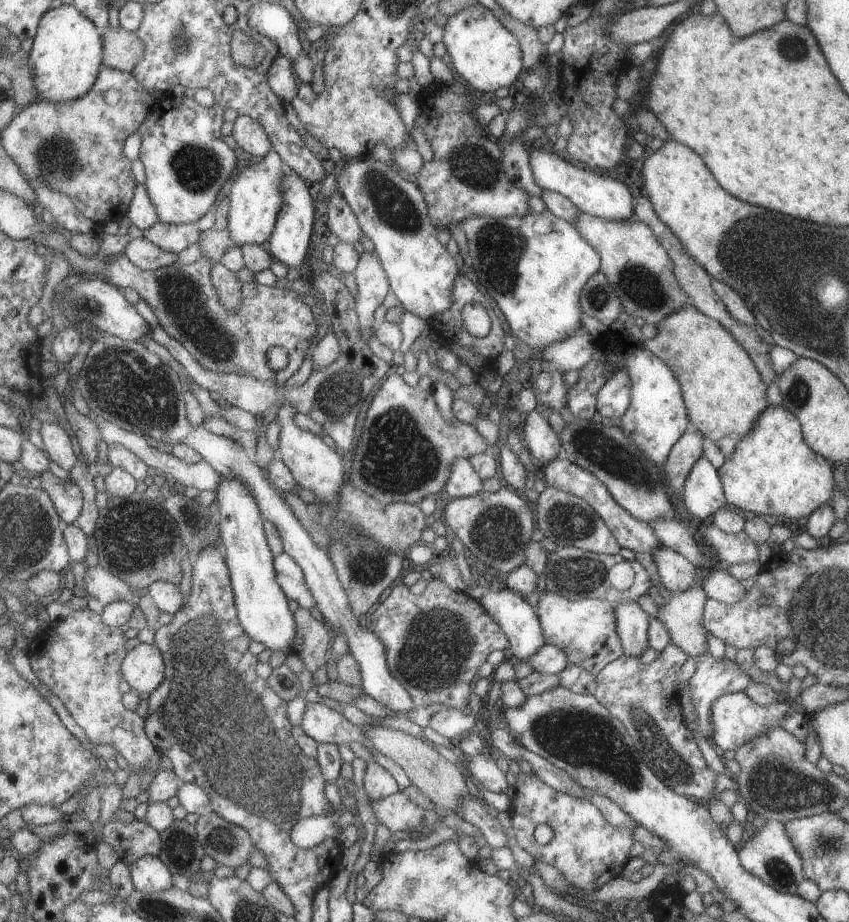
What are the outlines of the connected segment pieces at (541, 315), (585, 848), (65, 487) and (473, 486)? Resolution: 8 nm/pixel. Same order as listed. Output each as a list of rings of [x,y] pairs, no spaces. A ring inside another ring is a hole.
[[[544,209],[523,216],[467,217],[459,225],[467,236],[469,248],[477,250],[479,268],[474,270],[476,280],[485,288],[488,296],[495,300],[511,335],[519,342],[542,349],[549,343],[577,332],[579,320],[583,316],[578,303],[579,293],[588,278],[598,271],[600,256],[579,236],[570,222]]]
[[[518,773],[514,784],[515,798],[510,799],[507,815],[512,824],[512,837],[535,861],[554,866],[575,889],[595,890],[616,876],[621,876],[633,844],[633,831],[625,827],[613,827],[593,806],[591,801],[569,796],[547,786],[534,773]],[[537,824],[546,824],[553,831],[546,845],[533,839]]]
[[[49,470],[42,472],[38,477],[41,482],[39,488],[49,495],[62,525],[72,524],[82,509],[80,488],[69,479],[55,477]]]
[[[457,457],[450,464],[443,495],[447,499],[454,499],[477,494],[482,490],[481,482],[479,475],[472,469],[469,459]]]

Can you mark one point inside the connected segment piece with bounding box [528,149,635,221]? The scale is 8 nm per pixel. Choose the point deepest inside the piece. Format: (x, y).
(599, 195)

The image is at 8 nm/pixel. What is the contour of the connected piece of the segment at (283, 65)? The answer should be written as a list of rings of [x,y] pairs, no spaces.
[[[278,54],[268,68],[269,88],[283,103],[296,101],[295,96],[299,82],[291,72],[291,63],[287,57]]]

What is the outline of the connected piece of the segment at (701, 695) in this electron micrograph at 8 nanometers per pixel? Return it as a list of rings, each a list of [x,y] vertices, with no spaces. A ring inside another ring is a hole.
[[[707,650],[695,660],[695,670],[687,682],[698,729],[707,740],[712,731],[710,704],[721,695],[743,691],[750,678],[734,660],[715,659]]]

